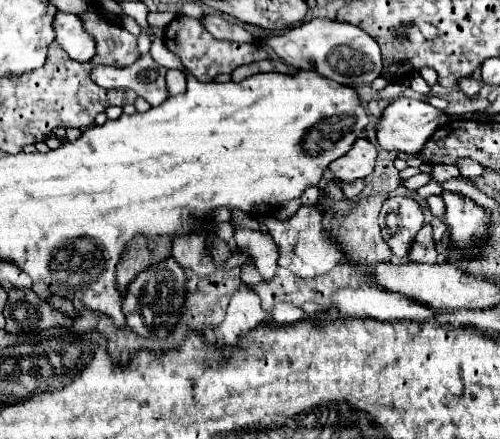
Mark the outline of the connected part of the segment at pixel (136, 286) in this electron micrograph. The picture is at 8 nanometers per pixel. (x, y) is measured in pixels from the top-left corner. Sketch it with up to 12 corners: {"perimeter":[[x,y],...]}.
{"perimeter":[[174,258],[128,286],[124,316],[140,336],[174,332],[186,276]]}

